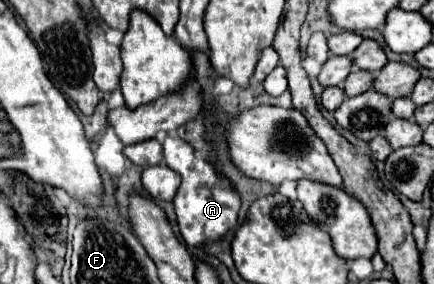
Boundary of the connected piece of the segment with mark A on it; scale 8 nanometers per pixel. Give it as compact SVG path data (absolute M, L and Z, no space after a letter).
M166 138L164 140L164 158L166 164L182 176L182 184L174 196L174 208L178 216L178 228L188 246L204 244L206 240L220 240L228 230L236 228L236 218L240 210L240 194L234 190L232 182L218 174L214 166L194 156L194 148L182 138Z

